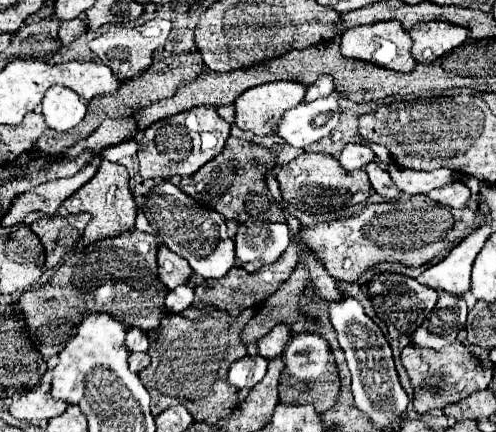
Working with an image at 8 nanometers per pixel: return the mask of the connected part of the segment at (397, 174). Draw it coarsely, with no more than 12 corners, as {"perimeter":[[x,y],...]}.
{"perimeter":[[388,165],[396,187],[418,195],[460,181],[450,169],[414,171]]}

